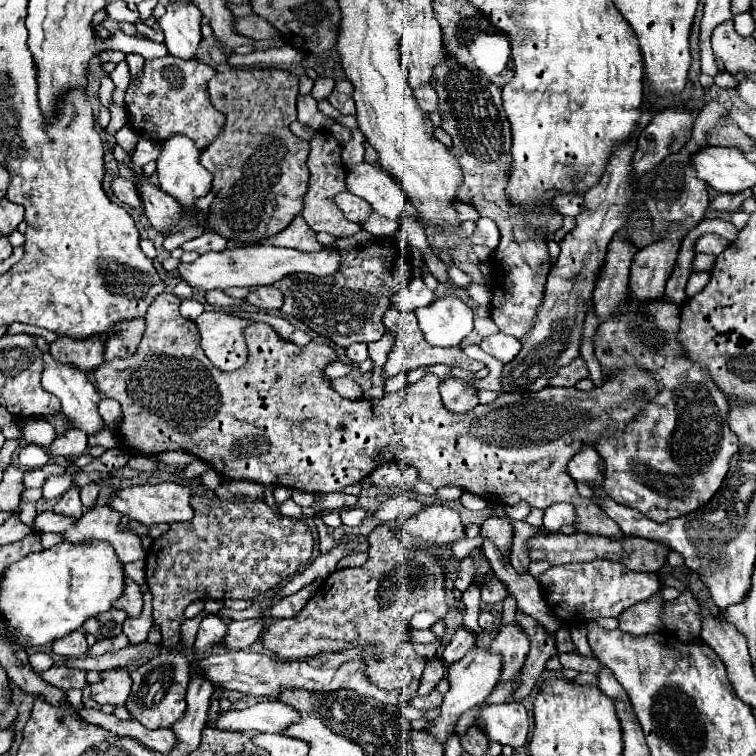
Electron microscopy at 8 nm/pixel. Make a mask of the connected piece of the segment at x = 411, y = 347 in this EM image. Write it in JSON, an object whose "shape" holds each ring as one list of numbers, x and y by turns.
{"shape":[[399,313,399,335,397,335,397,341,393,345,393,349,389,351,389,359,383,367,383,375,385,379,397,375,399,371,411,371,411,369,417,369,417,367,429,367,429,365,435,365,435,363,445,363,445,365,451,365,451,367,461,367,461,369,471,369,471,371,479,371,485,367,485,363,481,361,475,361,475,359,469,359,461,347,433,347,425,341,419,325,417,325,417,317,415,313]]}

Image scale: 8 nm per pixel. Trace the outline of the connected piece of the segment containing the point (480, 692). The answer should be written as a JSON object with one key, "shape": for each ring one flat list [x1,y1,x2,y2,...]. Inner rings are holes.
{"shape":[[473,647,461,661,453,663,449,667,449,671,447,671,447,679,449,679,451,689,445,693,445,699,443,699,443,705,441,705,441,715,433,721,433,727,429,729,429,733,437,741,445,743,447,737,449,737,449,733,455,727,455,719,461,713,465,713,467,709,483,703,489,697,489,693,493,691,493,687,497,685,499,675,501,675,501,655,491,655,487,649]]}

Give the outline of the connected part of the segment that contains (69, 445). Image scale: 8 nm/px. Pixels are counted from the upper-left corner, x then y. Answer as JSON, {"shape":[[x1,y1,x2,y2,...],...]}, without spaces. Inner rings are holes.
{"shape":[[69,429,63,435,53,439,53,443,49,445,49,451,61,457,83,455,87,451,87,435,83,435,79,429]]}

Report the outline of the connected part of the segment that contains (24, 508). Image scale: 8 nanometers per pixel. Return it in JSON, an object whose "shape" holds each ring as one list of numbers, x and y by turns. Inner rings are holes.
{"shape":[[21,501,19,509,21,509,21,513,19,513,21,521,23,521,25,525,33,525,33,519,35,519,35,515,37,515,35,503,33,503,33,501]]}

